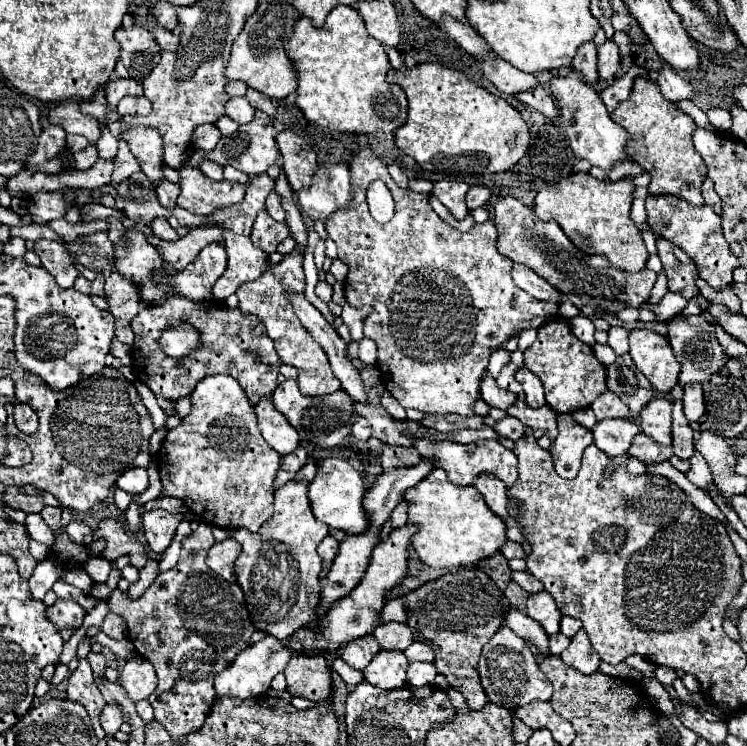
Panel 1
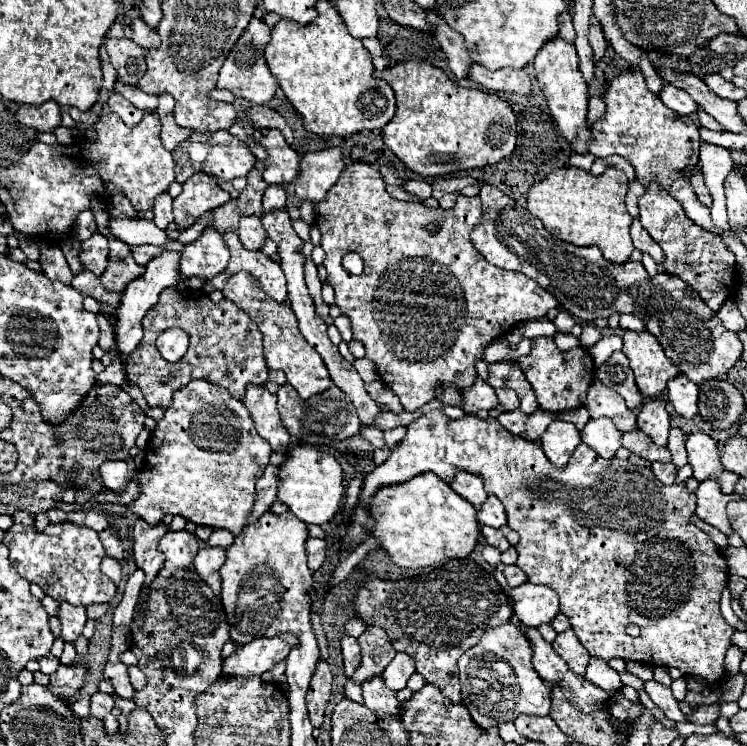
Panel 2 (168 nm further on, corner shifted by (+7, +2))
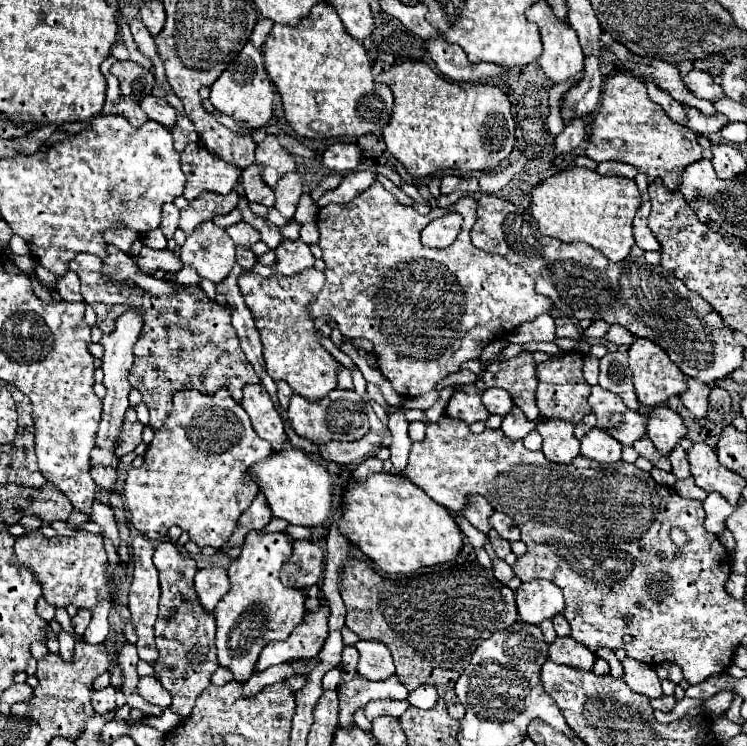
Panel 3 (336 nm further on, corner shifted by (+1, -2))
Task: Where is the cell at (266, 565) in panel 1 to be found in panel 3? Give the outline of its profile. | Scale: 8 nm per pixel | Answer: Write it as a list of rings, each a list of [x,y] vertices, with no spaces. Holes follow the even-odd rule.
[[[253,530],[241,548],[241,556],[233,560],[227,570],[231,588],[213,610],[217,624],[215,646],[219,666],[231,670],[233,680],[241,684],[255,674],[257,656],[265,644],[286,640],[293,629],[303,622],[303,590],[287,588],[279,582],[279,568],[291,556],[291,544],[293,542],[283,532],[265,534]]]

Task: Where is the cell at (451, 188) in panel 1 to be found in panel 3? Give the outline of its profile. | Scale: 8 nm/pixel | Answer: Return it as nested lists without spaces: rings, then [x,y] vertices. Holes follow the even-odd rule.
[[[445,175],[441,179],[441,194],[451,194],[455,190],[463,190],[467,194],[477,192],[477,184],[471,186],[471,182],[467,182],[465,178],[457,178],[454,175]]]

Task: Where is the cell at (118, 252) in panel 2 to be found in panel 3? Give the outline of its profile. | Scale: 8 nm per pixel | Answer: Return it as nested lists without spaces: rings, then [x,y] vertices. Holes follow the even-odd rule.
[[[143,246],[139,258],[135,258],[135,264],[141,268],[145,274],[153,274],[155,270],[165,270],[165,272],[179,272],[183,263],[179,254],[173,250],[153,250]]]

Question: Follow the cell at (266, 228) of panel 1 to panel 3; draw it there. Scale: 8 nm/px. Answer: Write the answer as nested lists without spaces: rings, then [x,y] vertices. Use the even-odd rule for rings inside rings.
[[[237,222],[237,224],[231,224],[225,228],[229,238],[237,244],[237,246],[245,246],[245,248],[251,248],[255,242],[259,242],[259,232],[255,228],[251,228],[247,222]]]

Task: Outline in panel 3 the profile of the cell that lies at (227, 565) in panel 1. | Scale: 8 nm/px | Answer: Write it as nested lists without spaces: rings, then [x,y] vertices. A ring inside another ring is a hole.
[[[205,568],[195,574],[193,588],[205,606],[205,612],[211,612],[215,604],[229,592],[229,578],[223,568]]]

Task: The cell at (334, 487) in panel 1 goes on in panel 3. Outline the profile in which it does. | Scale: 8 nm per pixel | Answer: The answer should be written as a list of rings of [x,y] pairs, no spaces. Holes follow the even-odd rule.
[[[283,448],[281,452],[273,452],[269,458],[253,464],[249,470],[249,478],[257,482],[259,492],[265,496],[265,502],[271,508],[273,518],[287,520],[297,526],[321,526],[327,520],[331,508],[331,474],[303,454],[297,448]]]

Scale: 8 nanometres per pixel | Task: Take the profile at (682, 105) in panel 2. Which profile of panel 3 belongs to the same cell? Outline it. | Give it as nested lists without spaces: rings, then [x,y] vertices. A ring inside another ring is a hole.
[[[685,108],[687,110],[687,128],[691,128],[697,134],[717,134],[723,126],[729,124],[729,120],[725,120],[725,116],[721,114],[713,114],[713,116],[705,116],[695,108]]]

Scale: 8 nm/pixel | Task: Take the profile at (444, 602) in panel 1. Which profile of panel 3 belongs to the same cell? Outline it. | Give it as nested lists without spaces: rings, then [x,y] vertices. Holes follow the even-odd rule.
[[[349,558],[341,568],[339,592],[347,608],[345,626],[351,632],[355,632],[361,640],[385,642],[395,660],[397,678],[409,688],[409,692],[423,684],[435,686],[439,696],[447,702],[449,716],[453,716],[455,720],[461,720],[465,716],[465,708],[455,696],[455,682],[469,664],[471,654],[493,632],[505,630],[517,620],[515,592],[511,588],[505,588],[505,584],[501,584],[499,580],[495,580],[493,572],[481,566],[479,562],[457,564],[437,572],[409,576],[405,580],[389,580],[379,576],[367,562]]]

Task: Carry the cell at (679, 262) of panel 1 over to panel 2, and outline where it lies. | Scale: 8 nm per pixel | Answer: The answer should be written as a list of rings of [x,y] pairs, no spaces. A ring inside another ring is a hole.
[[[633,220],[633,224],[631,224],[631,238],[633,238],[635,248],[641,250],[641,252],[645,252],[645,254],[649,254],[657,262],[657,266],[665,272],[665,268],[663,268],[663,252],[655,244],[655,240],[651,240],[649,232],[639,224],[639,220]]]

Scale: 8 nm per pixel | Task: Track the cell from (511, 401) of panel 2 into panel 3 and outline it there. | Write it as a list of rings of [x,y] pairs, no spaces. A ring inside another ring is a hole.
[[[487,388],[483,392],[483,404],[489,410],[489,414],[499,414],[499,416],[505,416],[513,408],[511,396],[499,388]]]

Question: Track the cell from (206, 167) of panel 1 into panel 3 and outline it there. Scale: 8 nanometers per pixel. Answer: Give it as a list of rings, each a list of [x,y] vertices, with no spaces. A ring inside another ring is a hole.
[[[239,200],[239,206],[237,206],[237,208],[243,212],[243,220],[245,220],[247,224],[251,224],[251,226],[261,234],[261,240],[269,246],[269,250],[275,250],[275,248],[279,246],[279,242],[281,242],[279,228],[273,226],[273,224],[269,224],[269,222],[267,222],[265,218],[261,218],[261,216],[255,216],[255,214],[249,210],[247,200]]]

